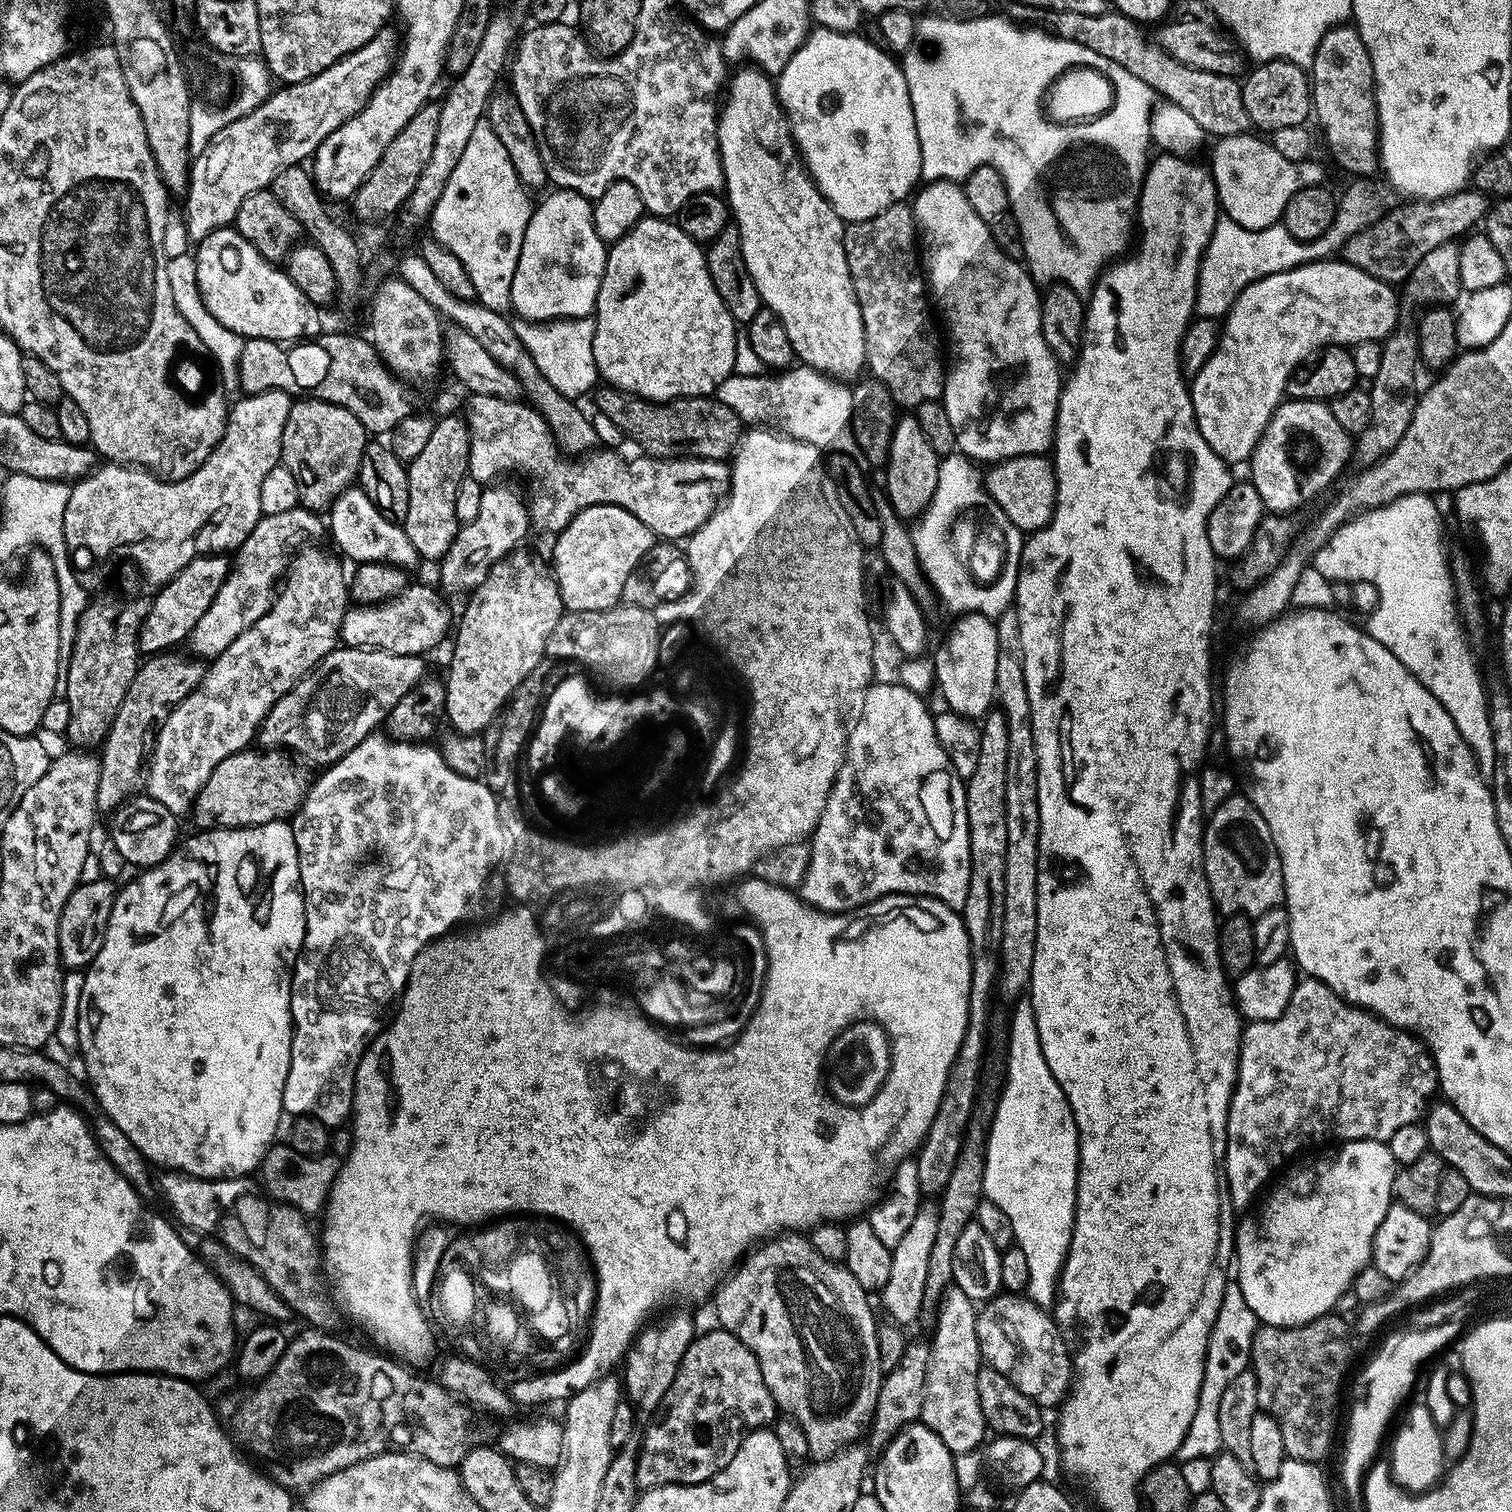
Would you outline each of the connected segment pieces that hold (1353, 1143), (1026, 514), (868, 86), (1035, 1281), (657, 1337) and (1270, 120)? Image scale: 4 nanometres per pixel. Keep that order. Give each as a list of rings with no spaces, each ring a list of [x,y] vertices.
[[[1345,1140],[1339,1147],[1340,1149],[1337,1150],[1333,1160],[1324,1156],[1321,1160],[1312,1160],[1309,1164],[1300,1164],[1297,1168],[1290,1169],[1280,1181],[1277,1179],[1267,1189],[1267,1192],[1269,1191],[1268,1197],[1265,1198],[1264,1205],[1257,1210],[1256,1217],[1246,1221],[1241,1228],[1239,1225],[1235,1229],[1234,1280],[1235,1283],[1239,1284],[1242,1294],[1246,1298],[1246,1306],[1250,1306],[1250,1310],[1254,1310],[1257,1321],[1261,1325],[1273,1328],[1293,1328],[1299,1324],[1314,1322],[1320,1316],[1329,1315],[1335,1309],[1338,1298],[1342,1296],[1343,1292],[1351,1289],[1355,1276],[1373,1263],[1372,1249],[1375,1246],[1378,1228],[1382,1226],[1382,1220],[1386,1218],[1386,1214],[1392,1209],[1394,1203],[1398,1165],[1394,1154],[1383,1140]]]
[[[1047,455],[1015,456],[1013,460],[993,463],[989,468],[992,469],[986,472],[986,487],[1006,510],[1008,520],[1014,522],[1021,532],[1031,534],[1052,521],[1052,513],[1056,511],[1058,479],[1053,461]]]
[[[813,27],[804,45],[790,62],[786,62],[774,84],[780,106],[788,115],[796,151],[820,193],[848,224],[874,218],[882,214],[882,210],[907,201],[922,180],[922,150],[903,67],[897,61],[895,64],[891,60],[893,57],[879,43],[871,44],[860,35]]]
[[[1024,998],[1020,1002],[1012,1012],[1004,1087],[999,1089],[996,1113],[988,1125],[983,1195],[1004,1211],[1012,1225],[1015,1247],[1026,1254],[1030,1265],[1028,1299],[1041,1306],[1052,1306],[1058,1300],[1060,1274],[1074,1226],[1080,1130],[1068,1096],[1058,1078],[1054,1078],[1046,1054],[1042,1054],[1032,1001]]]
[[[684,1312],[670,1317],[665,1324],[651,1324],[641,1328],[639,1336],[628,1349],[626,1357],[628,1369],[625,1370],[624,1376],[622,1375],[622,1384],[627,1397],[629,1394],[631,1403],[638,1408],[640,1404],[639,1411],[648,1412],[647,1414],[655,1413],[659,1408],[666,1390],[670,1390],[674,1382],[676,1371],[680,1369],[686,1350],[693,1341],[692,1320]]]
[[[1290,58],[1266,60],[1255,66],[1257,68],[1242,80],[1246,114],[1250,114],[1253,125],[1261,133],[1271,134],[1282,130],[1282,126],[1304,124],[1314,108],[1309,73]]]

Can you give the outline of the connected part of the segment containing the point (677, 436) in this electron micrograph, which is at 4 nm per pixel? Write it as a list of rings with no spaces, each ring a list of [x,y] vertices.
[[[611,386],[602,388],[595,393],[595,407],[602,414],[612,418],[629,441],[641,444],[644,447],[641,449],[649,456],[668,458],[673,454],[689,452],[690,455],[697,456],[697,461],[717,462],[716,460],[722,459],[724,455],[729,455],[728,436],[741,431],[741,417],[729,411],[728,407],[712,396],[653,402],[643,400],[640,396],[631,396],[628,392]]]

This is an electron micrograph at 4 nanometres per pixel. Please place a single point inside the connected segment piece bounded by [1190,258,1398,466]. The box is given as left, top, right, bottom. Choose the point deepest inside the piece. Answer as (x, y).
(1275, 324)

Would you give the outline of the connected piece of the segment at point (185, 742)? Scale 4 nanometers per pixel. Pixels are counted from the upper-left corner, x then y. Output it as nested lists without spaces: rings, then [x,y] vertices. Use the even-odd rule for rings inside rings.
[[[303,548],[291,557],[282,580],[285,588],[279,589],[266,615],[214,657],[198,686],[174,706],[158,734],[146,792],[177,818],[193,811],[202,786],[218,764],[230,754],[245,751],[278,701],[341,643],[342,618],[350,607],[349,573],[344,573],[339,555]]]

